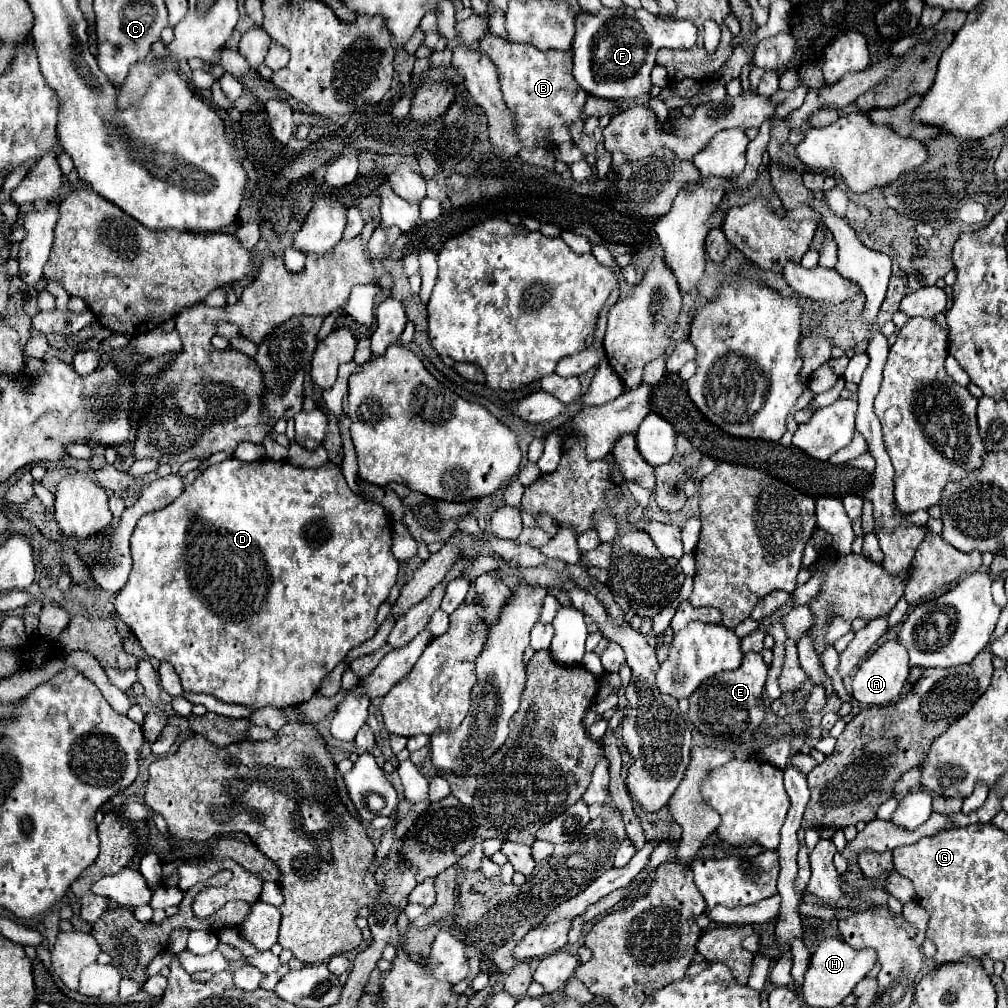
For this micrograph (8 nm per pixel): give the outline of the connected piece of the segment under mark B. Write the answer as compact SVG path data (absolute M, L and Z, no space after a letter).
M485 34L479 50L487 54L499 72L503 100L515 114L519 124L519 138L525 148L535 148L541 130L551 130L551 144L571 142L567 124L571 120L585 120L583 106L587 92L579 88L571 74L571 52L541 52L531 44L507 44L493 34Z

